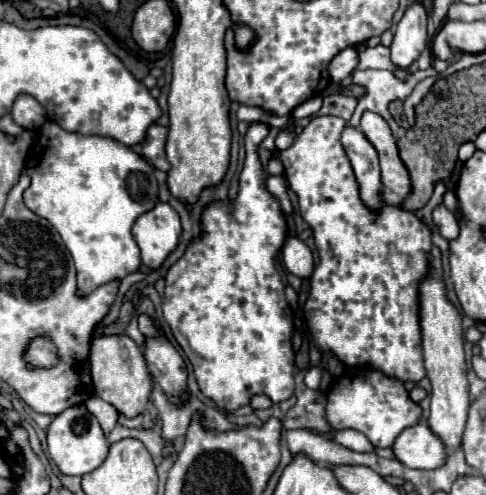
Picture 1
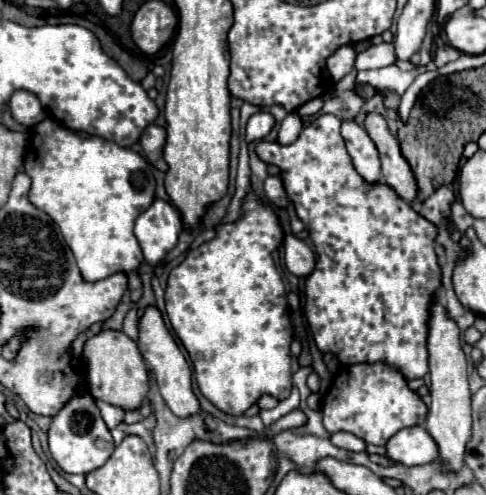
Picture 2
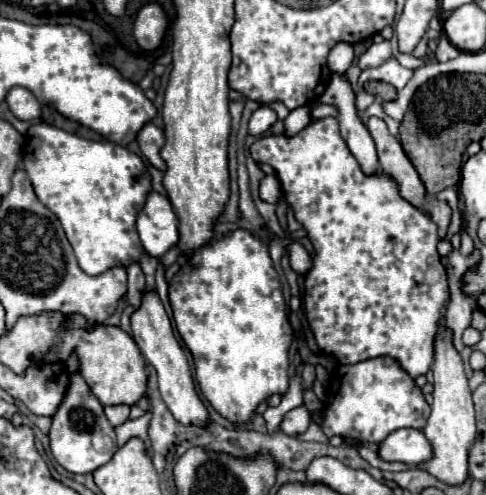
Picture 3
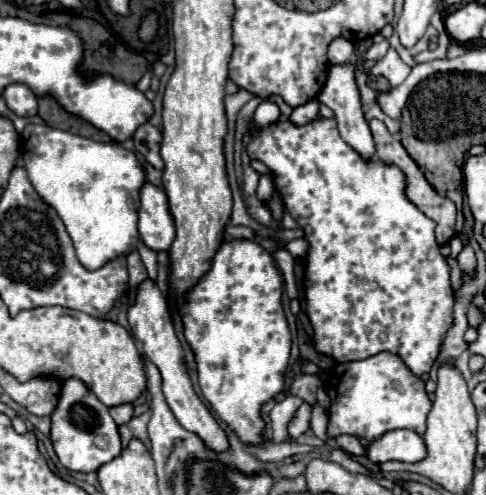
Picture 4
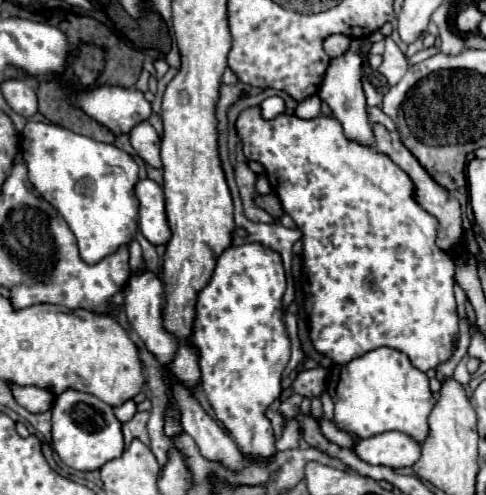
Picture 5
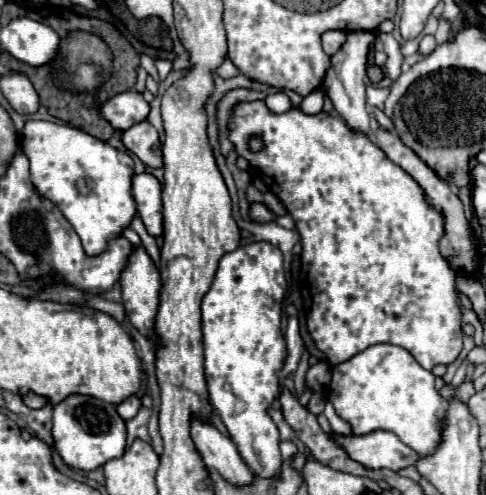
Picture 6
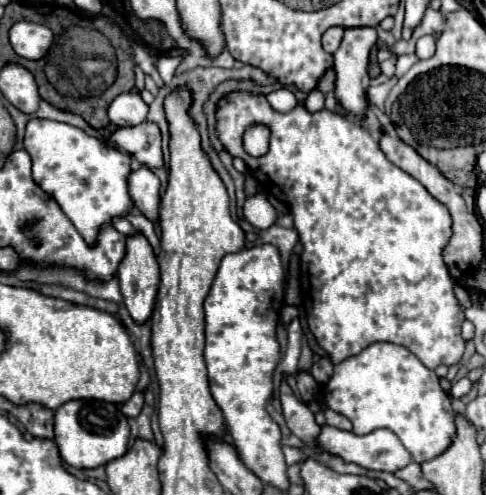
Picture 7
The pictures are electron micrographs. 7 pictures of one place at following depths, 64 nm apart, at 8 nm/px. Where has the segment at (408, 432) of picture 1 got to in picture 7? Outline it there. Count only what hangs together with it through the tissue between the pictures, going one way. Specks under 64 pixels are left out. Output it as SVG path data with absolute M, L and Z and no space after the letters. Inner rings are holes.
M324 426L320 436L318 436L318 444L328 450L330 454L336 454L340 456L344 462L354 462L362 468L368 468L368 470L384 470L384 472L396 472L404 466L408 466L412 462L412 456L410 452L400 444L398 436L390 430L376 430L376 432L370 432L366 436L358 436L354 432L344 432L344 430L338 430L338 428L332 428L332 426Z

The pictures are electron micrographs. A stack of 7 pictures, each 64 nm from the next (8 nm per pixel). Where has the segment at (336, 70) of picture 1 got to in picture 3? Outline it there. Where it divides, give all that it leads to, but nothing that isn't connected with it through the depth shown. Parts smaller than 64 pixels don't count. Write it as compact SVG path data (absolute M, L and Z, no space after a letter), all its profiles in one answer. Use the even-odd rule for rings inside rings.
M340 42L336 44L330 54L328 54L328 68L334 72L334 74L344 74L354 62L354 50L350 44L346 42Z

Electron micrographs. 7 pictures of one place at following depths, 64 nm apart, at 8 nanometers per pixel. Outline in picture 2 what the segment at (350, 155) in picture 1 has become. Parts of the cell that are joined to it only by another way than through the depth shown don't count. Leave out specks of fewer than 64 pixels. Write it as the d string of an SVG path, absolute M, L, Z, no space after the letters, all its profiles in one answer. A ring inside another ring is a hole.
M344 122L342 138L346 142L346 150L352 158L352 164L356 168L356 172L364 178L364 182L368 182L368 184L382 182L378 152L376 152L376 146L372 144L370 136L366 134L366 130L362 126L358 126L356 122Z

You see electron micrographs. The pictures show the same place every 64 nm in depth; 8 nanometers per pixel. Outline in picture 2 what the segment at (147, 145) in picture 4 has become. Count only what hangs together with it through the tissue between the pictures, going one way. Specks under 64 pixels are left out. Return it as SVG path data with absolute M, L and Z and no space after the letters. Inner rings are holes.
M150 124L142 138L140 138L140 144L142 144L142 150L144 150L144 158L158 170L166 172L168 170L168 164L164 162L162 158L162 150L164 150L164 142L166 142L166 130L156 126L156 124Z

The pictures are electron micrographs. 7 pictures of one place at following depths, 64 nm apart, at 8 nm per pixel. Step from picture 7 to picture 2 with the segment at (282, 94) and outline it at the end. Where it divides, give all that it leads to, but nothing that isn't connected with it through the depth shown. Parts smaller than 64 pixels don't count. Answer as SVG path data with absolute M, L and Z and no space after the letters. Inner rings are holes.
M258 112L248 120L246 126L246 142L258 142L270 134L274 126L274 118L266 112Z

